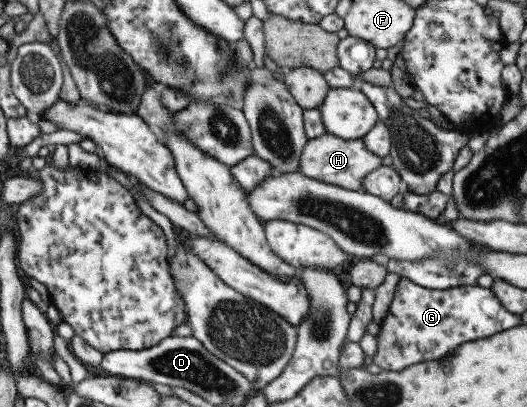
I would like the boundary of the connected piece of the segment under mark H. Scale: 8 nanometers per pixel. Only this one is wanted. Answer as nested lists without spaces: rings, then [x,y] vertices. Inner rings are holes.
[[[325,134],[315,139],[309,139],[300,157],[299,172],[311,179],[323,183],[343,187],[349,191],[364,191],[363,179],[371,171],[381,167],[381,159],[372,152],[362,139],[341,139],[333,134]]]

